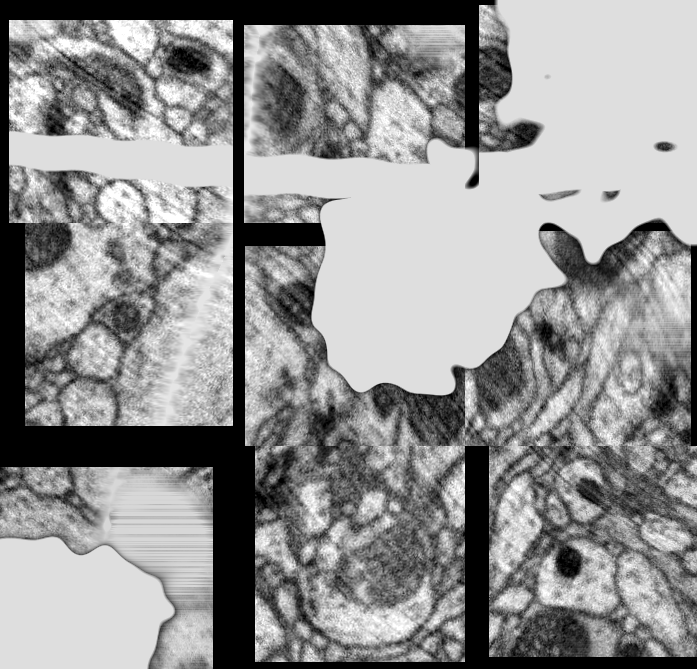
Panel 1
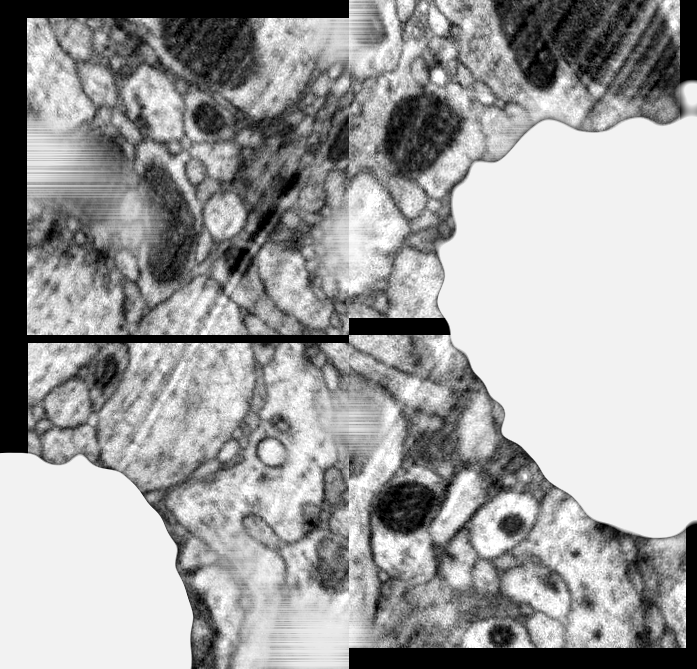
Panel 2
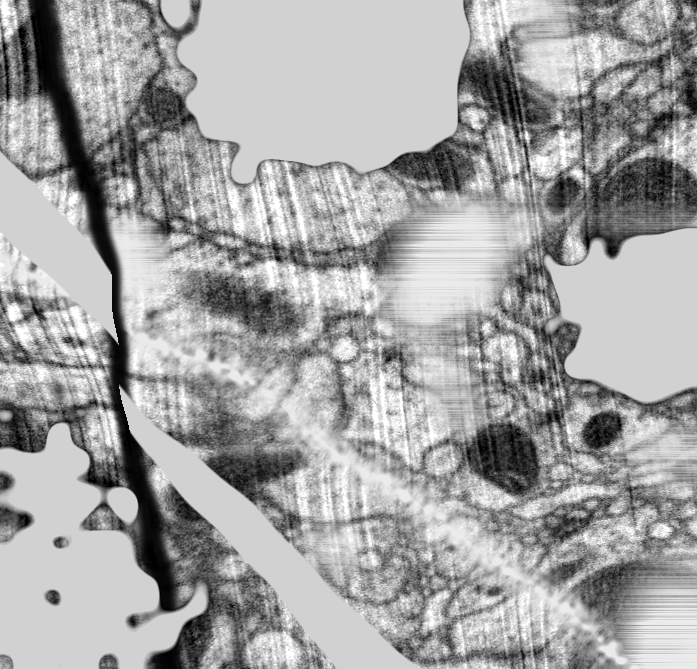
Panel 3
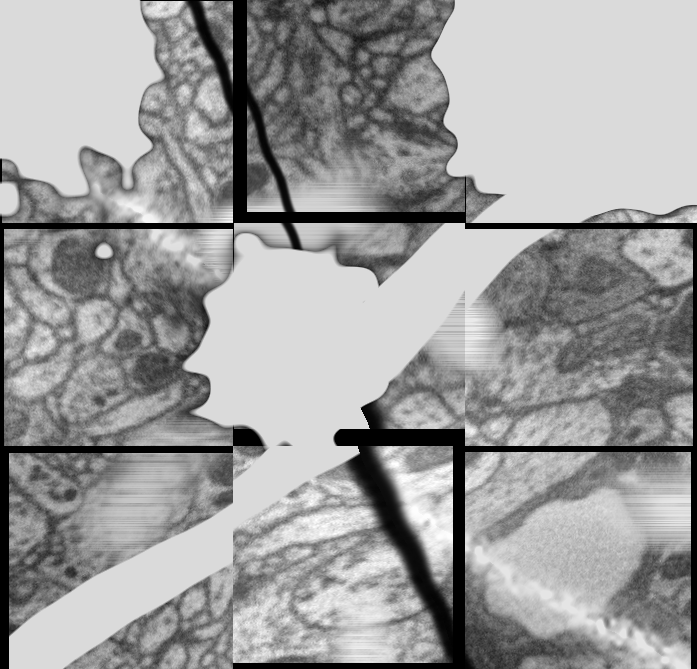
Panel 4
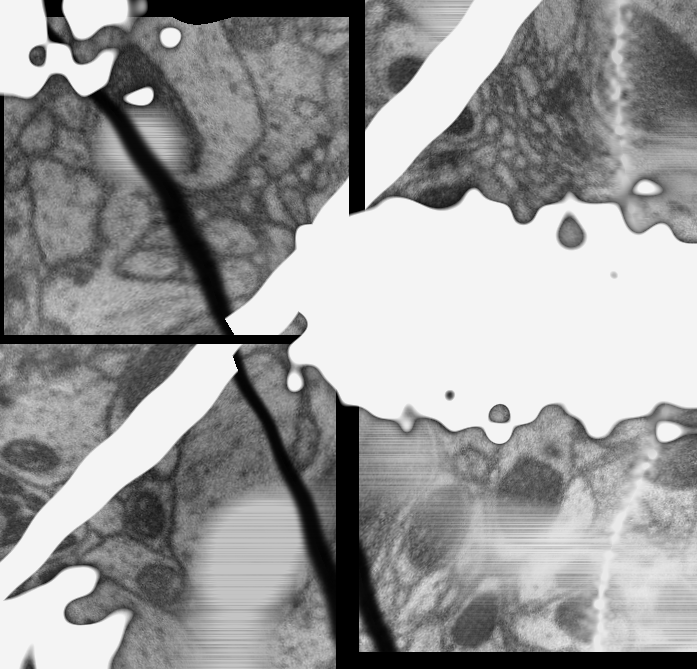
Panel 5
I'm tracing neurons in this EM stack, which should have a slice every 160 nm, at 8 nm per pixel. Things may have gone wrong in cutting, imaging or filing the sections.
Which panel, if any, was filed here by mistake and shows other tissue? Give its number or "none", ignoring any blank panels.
4

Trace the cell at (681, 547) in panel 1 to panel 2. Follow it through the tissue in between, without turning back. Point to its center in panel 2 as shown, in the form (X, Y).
(538, 586)

